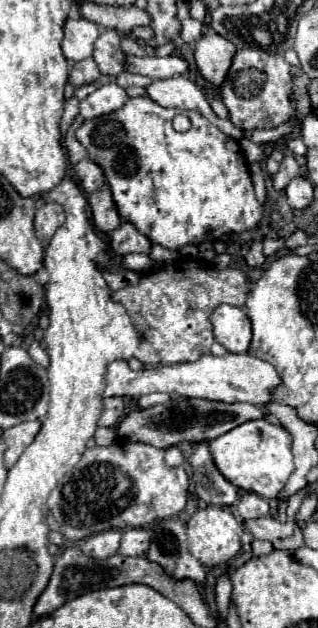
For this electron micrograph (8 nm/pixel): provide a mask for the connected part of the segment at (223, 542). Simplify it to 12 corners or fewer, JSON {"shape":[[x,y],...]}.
{"shape":[[201,509],[187,523],[189,551],[207,567],[241,551],[231,509]]}

